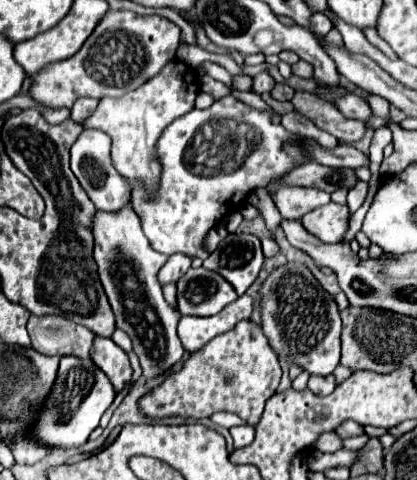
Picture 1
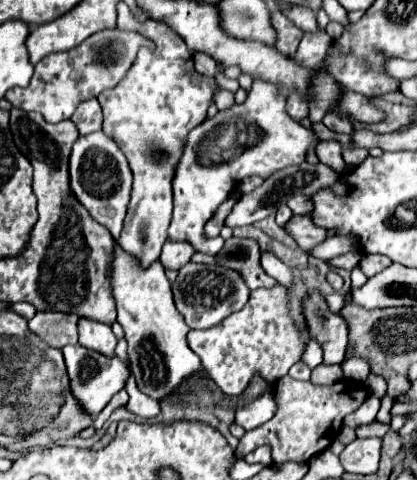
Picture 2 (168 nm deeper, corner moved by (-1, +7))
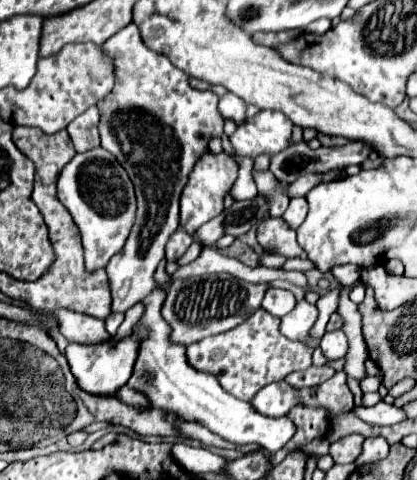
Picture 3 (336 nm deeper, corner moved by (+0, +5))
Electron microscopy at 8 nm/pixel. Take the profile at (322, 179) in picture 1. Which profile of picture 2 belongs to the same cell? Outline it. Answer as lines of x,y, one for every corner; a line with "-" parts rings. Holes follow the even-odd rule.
304,161
302,165
292,165
292,167
288,167
288,169
280,169
280,173
272,173
272,177
268,177
260,187
256,187
254,191
242,195
242,197
236,201
232,213
226,217
224,225
230,227
230,229
234,229
234,227
252,225
252,223
256,223
256,221
262,221
262,219
266,219
268,215
276,213
278,205
286,203
284,199
288,199
288,197
292,197
292,195
314,195
318,189
336,183
338,177
340,177
340,175
338,175
336,171
332,171
330,167
326,167
324,163
310,165
310,163

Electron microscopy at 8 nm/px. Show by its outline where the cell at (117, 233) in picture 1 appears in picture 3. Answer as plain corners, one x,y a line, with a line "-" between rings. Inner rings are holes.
155,287
155,291
151,291
141,301
145,305
145,311
141,319
133,325
133,329
147,327
149,335
139,343
139,355
133,367
133,375
127,381
127,387
143,393
149,399
151,407
169,411
185,421
197,421
203,427
207,427
211,433
223,437
229,443
235,443
235,445
255,443
265,447
269,453
271,451
277,453
293,437
295,425
287,417
273,419
273,417
259,415
249,403
243,403
227,395
227,391
223,391
215,375
209,375
205,371
197,371
195,367
191,367
187,361
185,345
171,341
171,325
161,315
165,299
167,299
167,291
161,287

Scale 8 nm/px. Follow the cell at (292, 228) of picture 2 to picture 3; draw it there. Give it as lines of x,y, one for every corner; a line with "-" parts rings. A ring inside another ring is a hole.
267,217
257,227
257,241
263,249
271,253
281,253
285,257
301,257
303,249
295,239
295,229
291,229
283,219

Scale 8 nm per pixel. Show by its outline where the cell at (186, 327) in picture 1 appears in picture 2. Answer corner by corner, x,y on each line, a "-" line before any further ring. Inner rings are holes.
276,285
272,289
252,291
248,305
226,317
222,325
206,331
190,331
188,345
200,357
218,389
226,395
238,397
254,377
262,377
270,385
284,377
288,369
302,359
306,339
288,313
286,287

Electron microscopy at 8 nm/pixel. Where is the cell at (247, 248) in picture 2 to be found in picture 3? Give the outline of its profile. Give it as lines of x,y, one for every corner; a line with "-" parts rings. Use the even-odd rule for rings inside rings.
267,289
263,297
263,307
277,317
283,317
285,313
289,313
293,305
295,305
295,297
291,291
285,291
285,289

